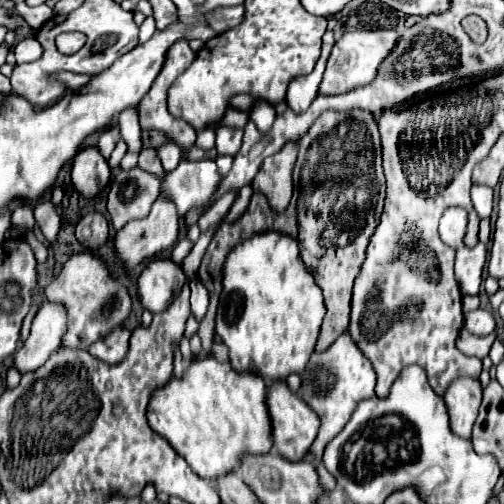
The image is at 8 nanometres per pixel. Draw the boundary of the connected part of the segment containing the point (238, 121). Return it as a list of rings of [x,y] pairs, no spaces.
[[[230,108],[230,114],[226,114],[226,118],[222,118],[222,122],[218,126],[246,126],[246,122],[250,120],[250,114],[244,112],[244,110],[236,110],[236,108]]]

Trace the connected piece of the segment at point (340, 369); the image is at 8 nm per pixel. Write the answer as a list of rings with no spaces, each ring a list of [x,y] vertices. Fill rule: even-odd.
[[[344,332],[334,340],[334,344],[328,350],[314,352],[306,364],[306,370],[300,376],[302,376],[300,396],[320,418],[320,430],[310,448],[310,454],[322,456],[326,442],[330,442],[330,438],[334,438],[334,434],[342,430],[342,426],[354,412],[354,406],[358,406],[360,400],[374,396],[376,372],[372,362],[362,354],[362,350],[352,340],[352,336]]]

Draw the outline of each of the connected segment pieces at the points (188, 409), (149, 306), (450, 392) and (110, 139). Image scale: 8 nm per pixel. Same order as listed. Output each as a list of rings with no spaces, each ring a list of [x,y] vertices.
[[[212,354],[192,356],[182,378],[172,376],[168,384],[156,388],[146,418],[150,428],[166,438],[202,478],[214,480],[230,472],[246,452],[272,450],[264,378],[254,372],[236,372],[230,362],[218,362]]]
[[[170,258],[152,260],[144,272],[138,276],[138,296],[146,310],[162,312],[180,294],[182,286],[188,282],[182,266]]]
[[[458,378],[456,382],[450,384],[450,388],[444,394],[444,402],[450,418],[450,430],[456,436],[470,440],[480,400],[482,400],[482,390],[478,390],[478,380]]]
[[[110,126],[110,128],[106,128],[106,130],[100,134],[98,150],[100,150],[106,158],[110,158],[110,154],[112,154],[112,150],[114,150],[114,146],[116,146],[118,140],[120,140],[120,130],[118,130],[118,126]]]

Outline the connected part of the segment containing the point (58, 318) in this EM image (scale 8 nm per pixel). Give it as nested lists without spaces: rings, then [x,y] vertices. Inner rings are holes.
[[[44,302],[38,316],[32,322],[32,332],[24,346],[14,354],[12,368],[20,374],[38,370],[46,358],[60,346],[62,334],[66,332],[66,312],[62,304]]]

